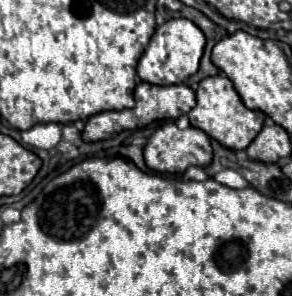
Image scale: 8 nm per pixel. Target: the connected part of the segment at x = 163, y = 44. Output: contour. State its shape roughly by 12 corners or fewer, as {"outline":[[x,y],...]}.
{"outline":[[186,18],[156,28],[138,62],[142,82],[184,84],[206,38]]}

